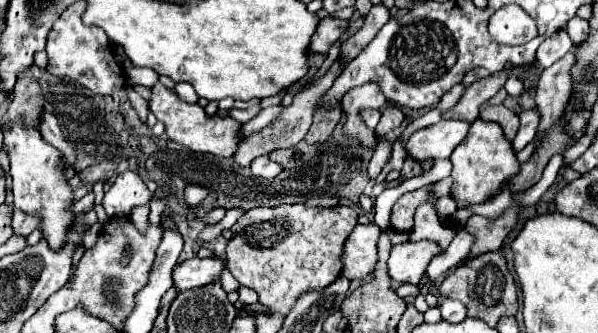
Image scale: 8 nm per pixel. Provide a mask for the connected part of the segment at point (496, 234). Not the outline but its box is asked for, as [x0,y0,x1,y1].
[466,206,518,258]

